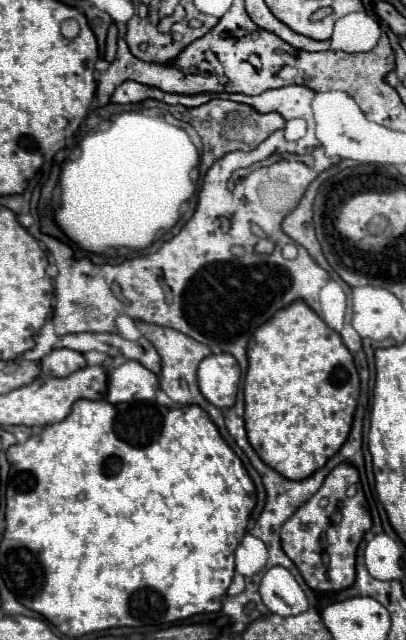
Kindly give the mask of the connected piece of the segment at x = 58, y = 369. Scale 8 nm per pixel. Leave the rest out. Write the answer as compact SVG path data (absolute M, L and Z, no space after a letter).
M55 348L47 356L43 356L39 362L43 376L69 376L85 366L87 362L83 354L69 348Z

